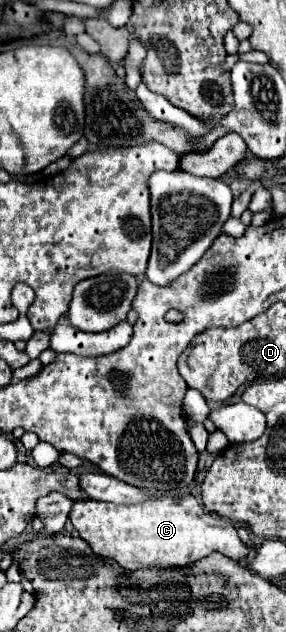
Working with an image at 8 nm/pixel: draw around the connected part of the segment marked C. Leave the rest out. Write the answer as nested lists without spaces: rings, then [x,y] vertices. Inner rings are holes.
[[[161,494],[151,500],[125,506],[97,500],[77,500],[71,510],[71,524],[75,526],[79,536],[89,542],[95,554],[115,560],[125,570],[137,570],[147,566],[173,566],[173,568],[185,566],[197,562],[199,558],[211,554],[213,550],[233,560],[243,560],[247,556],[247,546],[239,540],[233,522],[207,512],[205,506],[199,504],[193,494]]]

